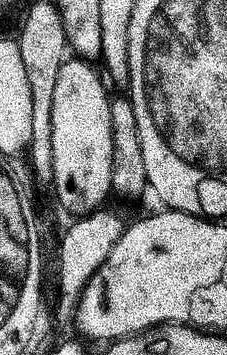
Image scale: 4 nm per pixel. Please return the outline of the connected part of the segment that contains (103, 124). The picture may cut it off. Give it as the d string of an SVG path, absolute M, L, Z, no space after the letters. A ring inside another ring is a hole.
M79 58L68 59L61 70L61 78L57 82L57 94L55 95L55 101L53 102L53 162L55 163L55 182L53 185L54 191L59 191L59 200L63 203L63 208L67 212L72 212L72 217L82 218L98 209L107 200L107 195L113 192L111 183L113 182L113 160L114 160L114 136L113 126L111 125L111 106L112 101L108 98L107 94L103 90L103 84L99 81L99 76L94 72L90 63L84 62Z

